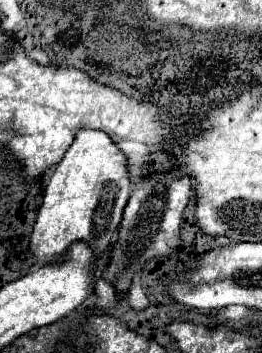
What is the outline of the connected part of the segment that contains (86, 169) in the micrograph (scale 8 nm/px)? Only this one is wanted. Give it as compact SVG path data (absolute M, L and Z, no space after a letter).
M80 129L44 189L44 201L30 239L38 261L58 261L66 247L78 239L90 243L96 253L106 251L116 239L116 227L130 189L128 161L118 145L104 131Z

